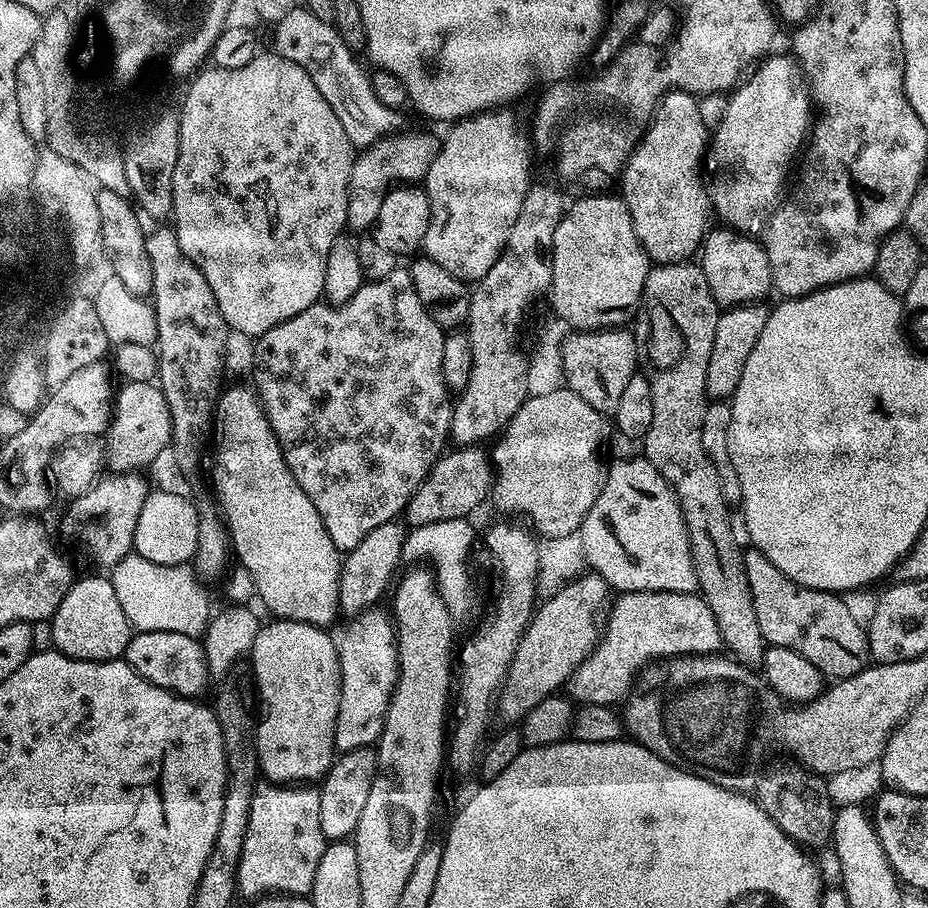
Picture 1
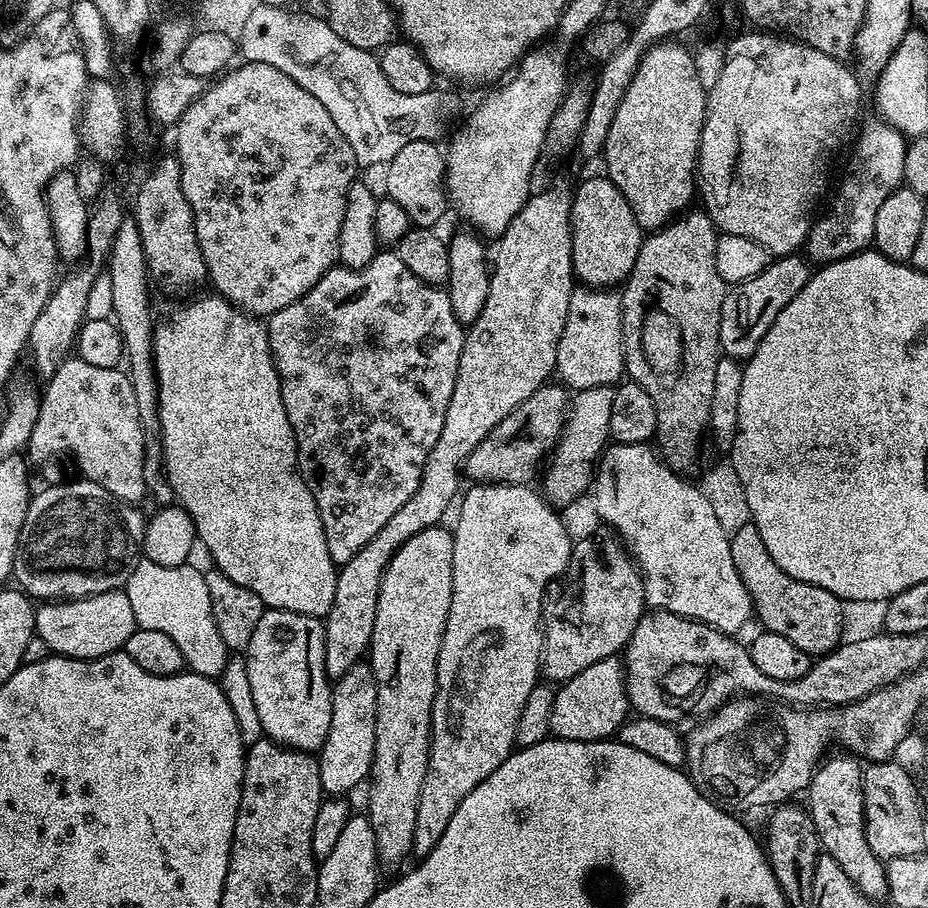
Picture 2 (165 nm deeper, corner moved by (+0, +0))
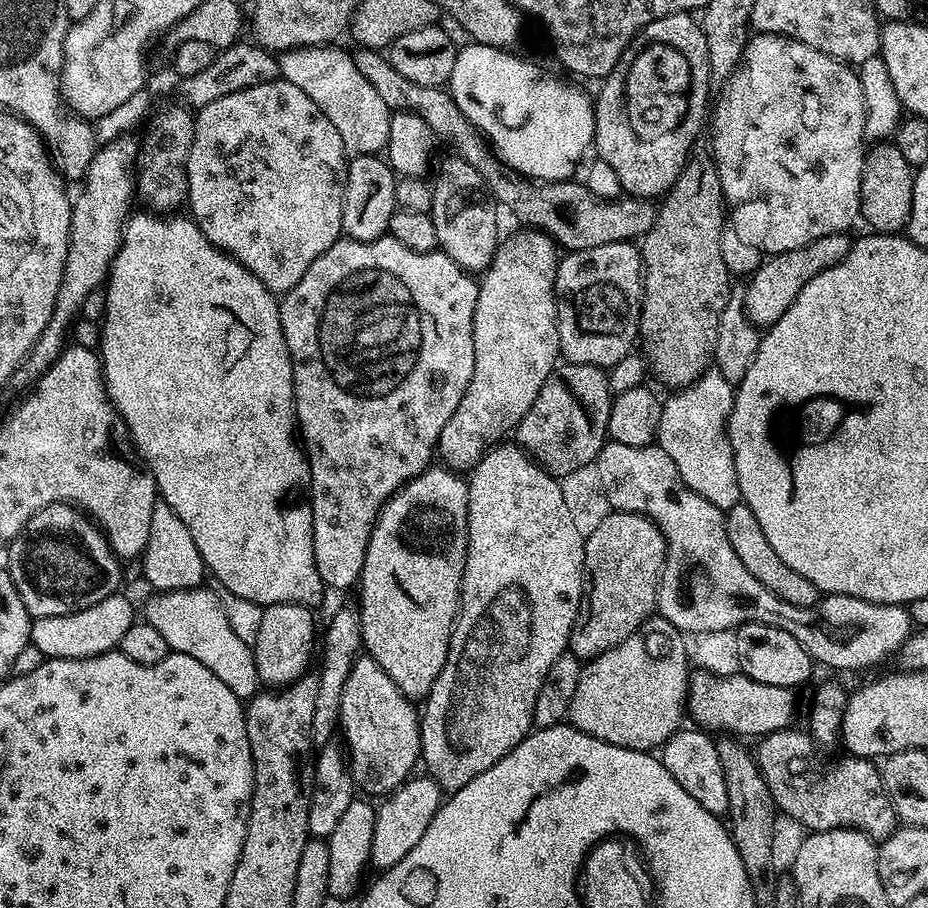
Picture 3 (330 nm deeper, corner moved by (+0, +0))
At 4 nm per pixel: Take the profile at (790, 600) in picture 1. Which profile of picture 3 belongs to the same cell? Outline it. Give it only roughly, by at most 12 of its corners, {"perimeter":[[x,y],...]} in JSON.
{"perimeter":[[754,510],[724,512],[742,566],[778,598],[815,608],[820,589],[774,554]]}

